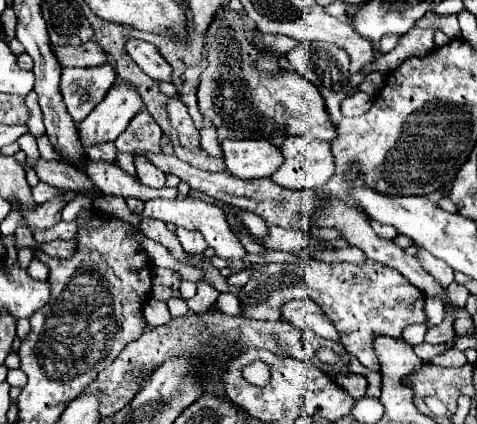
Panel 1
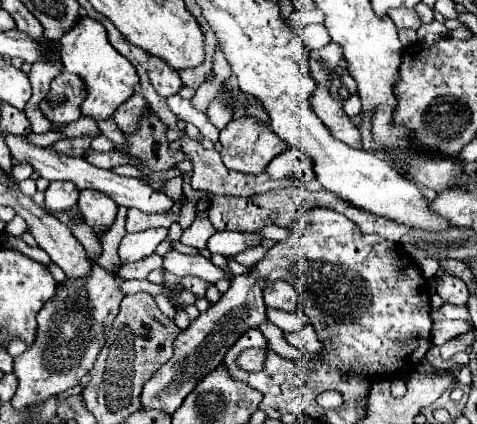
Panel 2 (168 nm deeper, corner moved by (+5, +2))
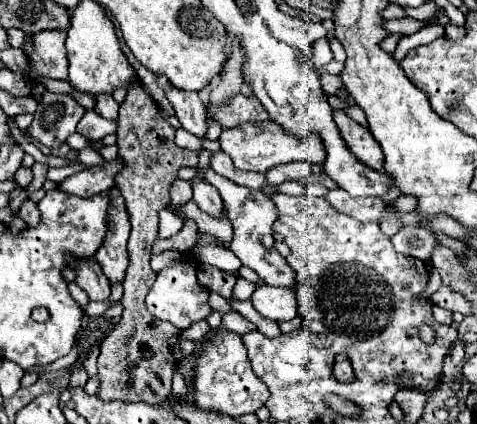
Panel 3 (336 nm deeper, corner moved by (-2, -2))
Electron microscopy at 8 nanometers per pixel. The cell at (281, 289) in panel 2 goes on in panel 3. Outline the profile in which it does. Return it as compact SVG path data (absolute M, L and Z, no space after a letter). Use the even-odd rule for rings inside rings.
M214 170L204 172L204 178L206 178L208 184L212 184L220 192L220 196L224 200L224 208L228 212L228 220L234 226L234 238L230 242L230 250L242 260L244 266L252 268L264 280L264 284L296 290L296 278L294 278L292 268L272 248L272 244L274 244L272 224L276 220L276 208L274 208L272 200L262 192L254 192L250 188L244 188L244 186L238 186L238 184L230 182L228 178L216 174Z

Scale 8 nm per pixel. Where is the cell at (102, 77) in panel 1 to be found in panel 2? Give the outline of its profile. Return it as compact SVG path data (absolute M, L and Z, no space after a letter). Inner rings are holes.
M61 72L49 88L49 94L39 102L41 114L55 126L65 126L81 116L81 102L85 100L85 86L75 74Z

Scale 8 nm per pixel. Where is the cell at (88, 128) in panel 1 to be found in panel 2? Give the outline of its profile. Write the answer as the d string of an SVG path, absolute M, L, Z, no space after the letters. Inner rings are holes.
M79 16L77 24L73 30L69 30L61 40L59 40L59 52L61 52L61 62L63 70L77 74L85 82L87 98L81 104L81 112L91 116L93 120L107 120L109 116L115 114L117 106L125 102L129 96L133 96L133 86L139 82L137 72L133 64L121 56L107 40L107 32L101 22L89 18L89 16Z

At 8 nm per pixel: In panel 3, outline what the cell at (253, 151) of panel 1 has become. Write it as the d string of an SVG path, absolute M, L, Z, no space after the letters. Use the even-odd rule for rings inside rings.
M272 120L244 122L234 128L224 128L220 134L220 146L222 146L222 152L226 152L232 158L238 170L252 170L252 172L262 172L262 174L278 164L296 162L296 160L310 162L312 166L324 162L324 148L318 136L310 134L304 140L296 140L292 136L286 136L280 130L280 126L276 126Z

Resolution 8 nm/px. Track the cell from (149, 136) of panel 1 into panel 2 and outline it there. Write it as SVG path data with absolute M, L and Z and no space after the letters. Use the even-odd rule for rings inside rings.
M131 96L123 104L119 104L113 118L115 118L115 122L117 122L117 126L121 128L123 134L131 134L135 130L137 118L145 112L145 108L147 108L147 104L141 96Z

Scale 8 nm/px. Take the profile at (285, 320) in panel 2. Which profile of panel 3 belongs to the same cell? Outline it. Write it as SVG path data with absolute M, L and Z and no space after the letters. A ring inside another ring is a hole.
M260 284L256 286L252 304L264 318L274 322L292 320L298 316L296 292L290 288L274 288L268 284Z

